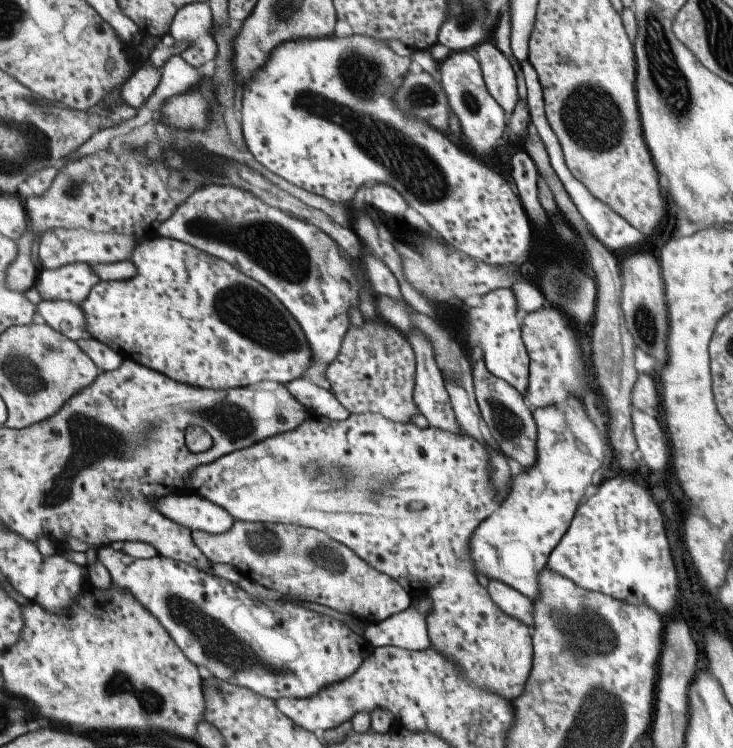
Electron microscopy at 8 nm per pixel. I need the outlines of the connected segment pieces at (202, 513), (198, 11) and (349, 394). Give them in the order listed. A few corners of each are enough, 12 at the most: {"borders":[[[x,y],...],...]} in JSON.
{"borders":[[[186,491],[155,508],[192,531],[224,533],[236,518],[220,504]],[[191,3],[177,11],[170,33],[187,42],[184,59],[210,69],[219,44],[212,5]],[[351,325],[327,369],[351,414],[396,423],[413,400],[416,352],[397,327]]]}

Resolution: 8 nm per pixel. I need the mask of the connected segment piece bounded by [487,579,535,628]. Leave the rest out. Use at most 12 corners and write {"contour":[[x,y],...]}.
{"contour":[[497,579],[487,587],[508,615],[531,628],[535,604],[528,596]]}

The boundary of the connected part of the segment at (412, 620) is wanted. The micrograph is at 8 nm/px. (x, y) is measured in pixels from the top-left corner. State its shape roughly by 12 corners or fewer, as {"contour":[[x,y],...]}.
{"contour":[[427,613],[399,614],[401,636],[365,636],[375,646],[426,651],[432,646]]}

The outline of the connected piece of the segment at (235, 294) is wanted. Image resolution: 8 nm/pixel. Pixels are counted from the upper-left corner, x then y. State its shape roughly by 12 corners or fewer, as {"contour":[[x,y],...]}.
{"contour":[[143,240],[99,281],[89,332],[206,389],[312,367],[261,281],[185,241]]}

